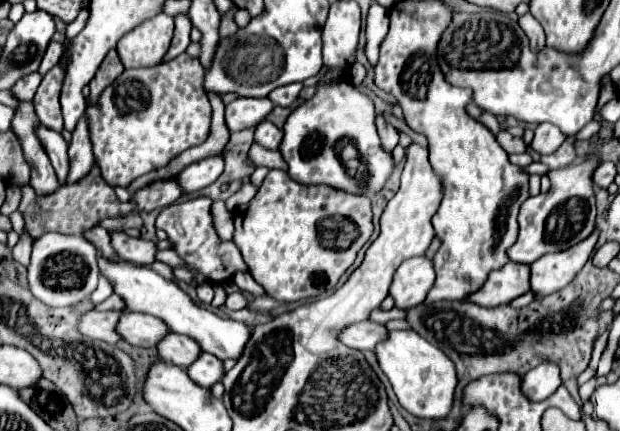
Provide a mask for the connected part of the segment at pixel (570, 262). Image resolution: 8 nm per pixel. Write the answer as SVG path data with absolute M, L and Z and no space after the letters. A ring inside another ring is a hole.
M595 228L593 236L585 238L585 242L579 242L577 246L557 254L543 254L537 262L531 264L531 290L537 296L547 296L567 286L593 254L597 238L599 230Z

